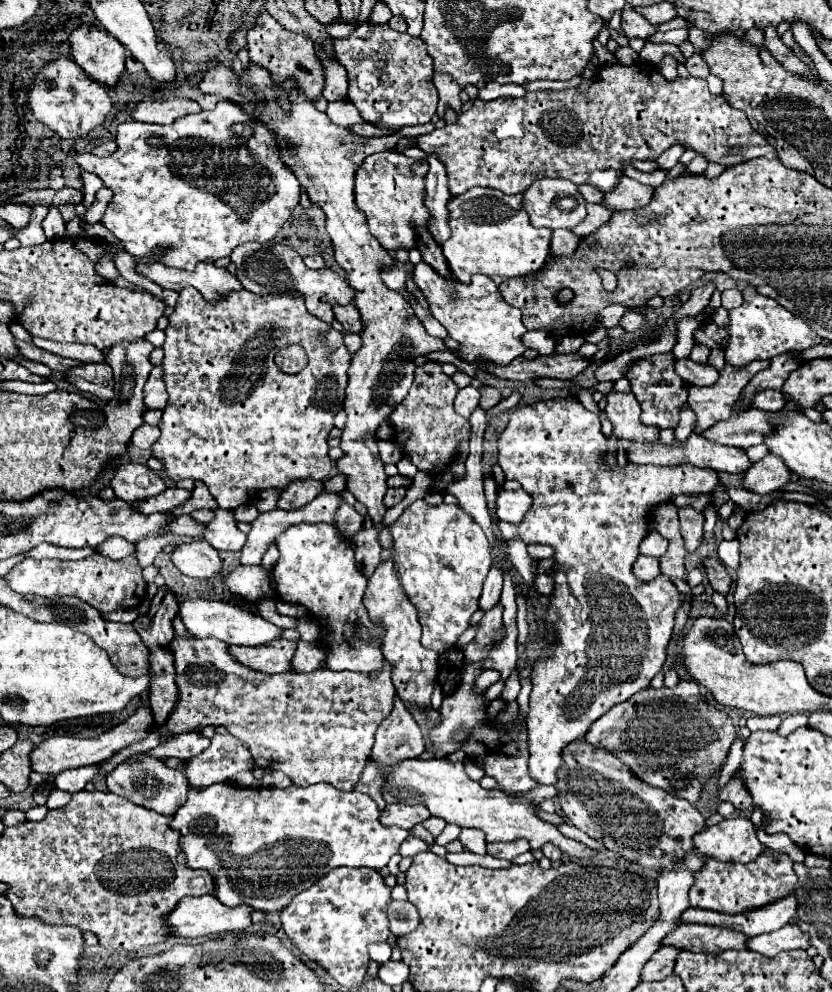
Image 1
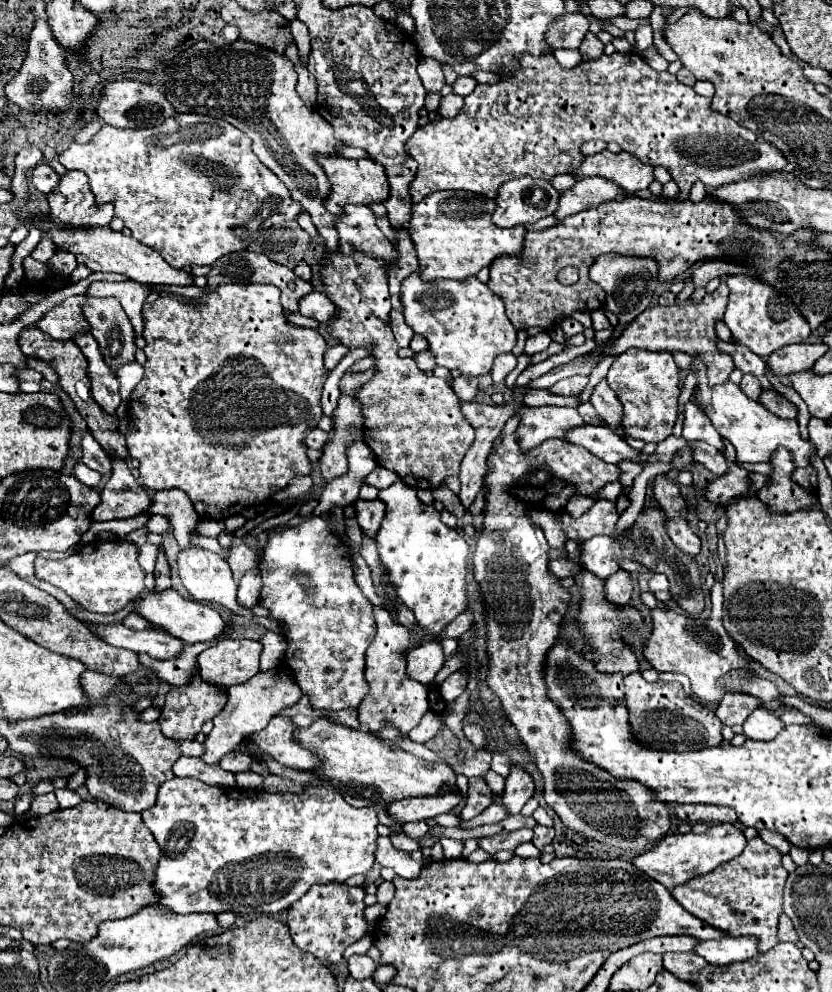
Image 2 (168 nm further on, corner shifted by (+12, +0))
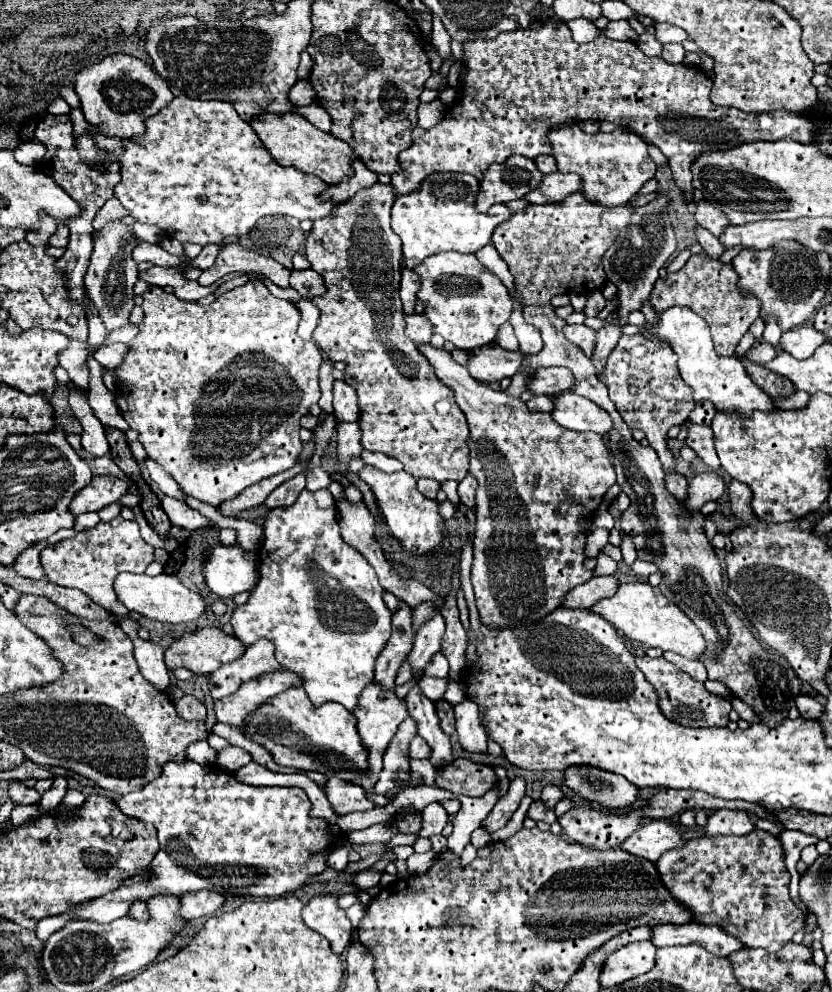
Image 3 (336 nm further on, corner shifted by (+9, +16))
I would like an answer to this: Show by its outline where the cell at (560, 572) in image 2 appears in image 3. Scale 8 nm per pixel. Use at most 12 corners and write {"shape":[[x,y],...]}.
{"shape":[[593,527],[586,540],[585,556],[597,558],[607,544],[607,530]]}

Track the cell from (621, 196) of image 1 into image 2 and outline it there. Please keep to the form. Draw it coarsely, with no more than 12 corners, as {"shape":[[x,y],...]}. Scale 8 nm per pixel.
{"shape":[[604,178],[578,180],[560,194],[552,216],[562,220],[584,208],[624,198]]}

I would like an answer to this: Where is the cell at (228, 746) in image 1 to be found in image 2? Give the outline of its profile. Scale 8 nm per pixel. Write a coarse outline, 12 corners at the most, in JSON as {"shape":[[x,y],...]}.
{"shape":[[278,666],[228,688],[204,764],[218,764],[302,698]]}

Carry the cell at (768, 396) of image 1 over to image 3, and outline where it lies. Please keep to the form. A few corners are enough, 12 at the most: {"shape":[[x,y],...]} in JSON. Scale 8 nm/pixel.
{"shape":[[755,340],[745,358],[753,364],[767,364],[775,348]]}

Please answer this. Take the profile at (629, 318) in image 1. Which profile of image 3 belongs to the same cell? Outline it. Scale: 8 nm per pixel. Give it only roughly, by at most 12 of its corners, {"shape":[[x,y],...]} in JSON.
{"shape":[[597,290],[587,298],[585,316],[597,316],[605,298]]}

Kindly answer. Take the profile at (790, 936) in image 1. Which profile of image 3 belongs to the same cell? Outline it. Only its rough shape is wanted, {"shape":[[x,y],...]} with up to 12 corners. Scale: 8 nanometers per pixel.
{"shape":[[667,924],[655,928],[653,944],[699,944],[717,956],[743,948],[715,924]]}

